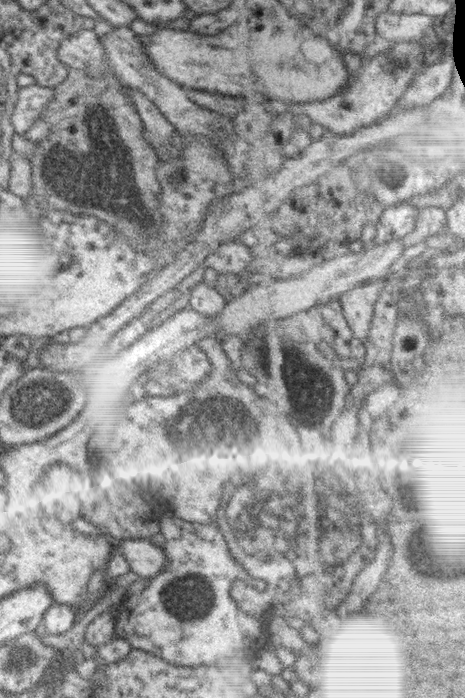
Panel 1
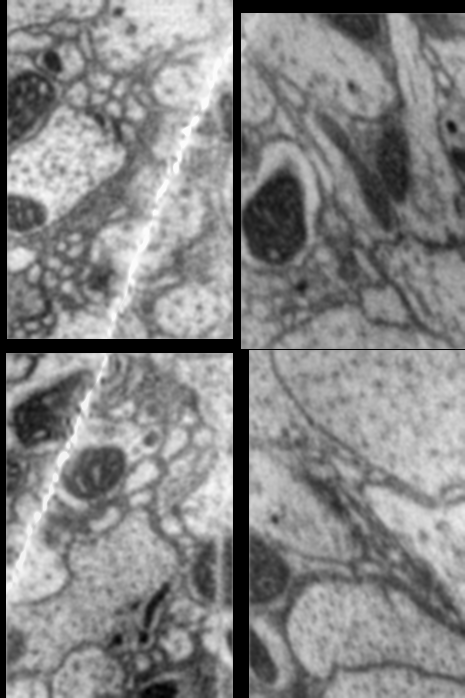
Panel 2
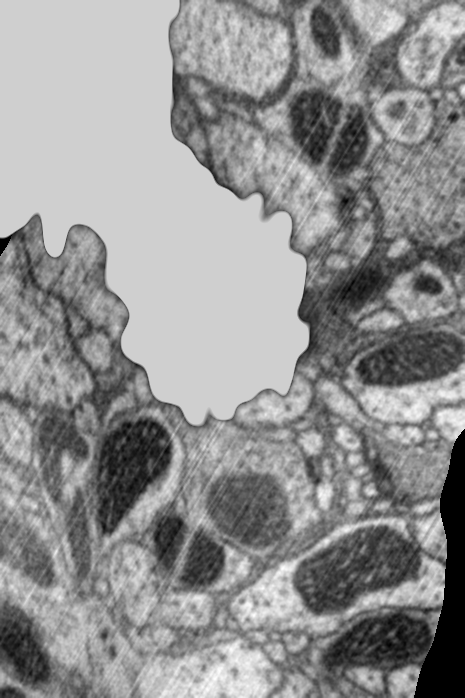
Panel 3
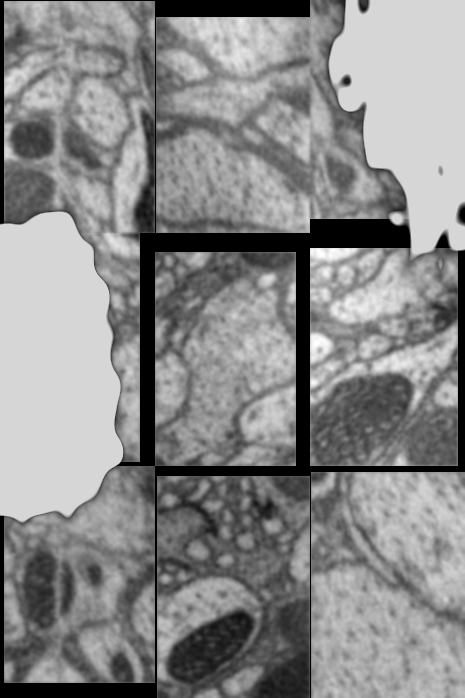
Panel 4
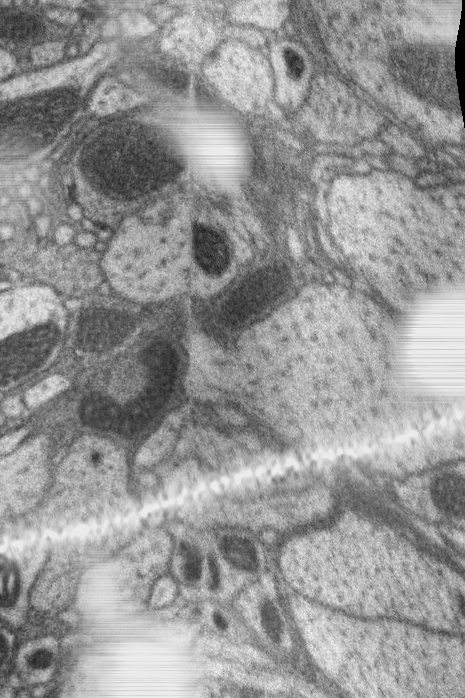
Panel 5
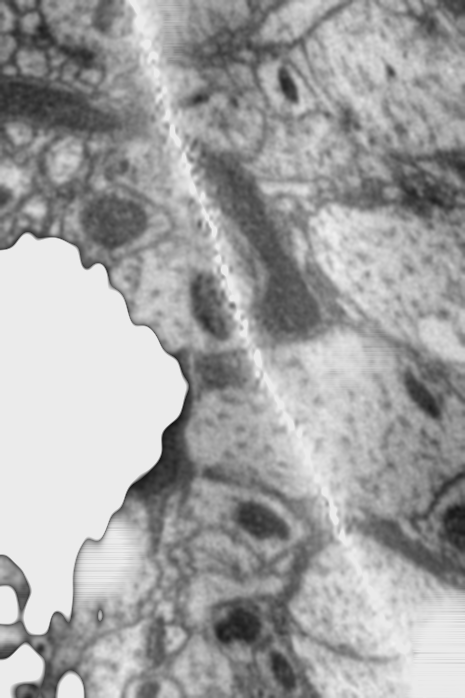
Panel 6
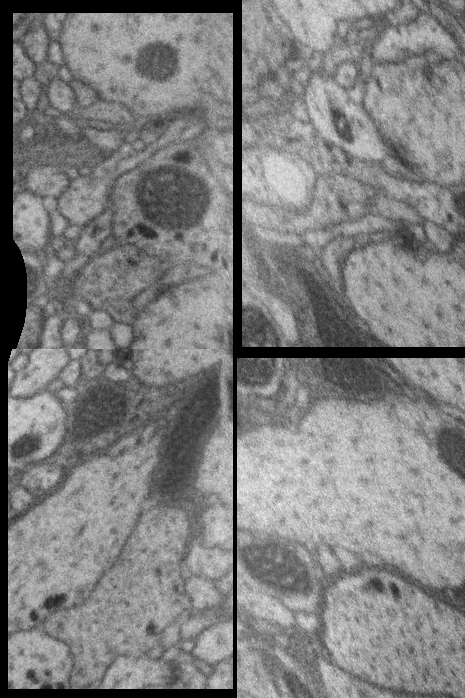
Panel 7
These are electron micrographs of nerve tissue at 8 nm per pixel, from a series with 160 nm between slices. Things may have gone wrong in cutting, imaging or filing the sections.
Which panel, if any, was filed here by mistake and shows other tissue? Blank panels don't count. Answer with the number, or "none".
1

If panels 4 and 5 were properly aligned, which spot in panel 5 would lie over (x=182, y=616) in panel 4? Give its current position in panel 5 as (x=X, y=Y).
(x=6, y=320)

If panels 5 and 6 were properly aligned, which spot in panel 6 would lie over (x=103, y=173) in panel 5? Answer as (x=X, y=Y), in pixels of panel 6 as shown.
(x=95, y=234)

